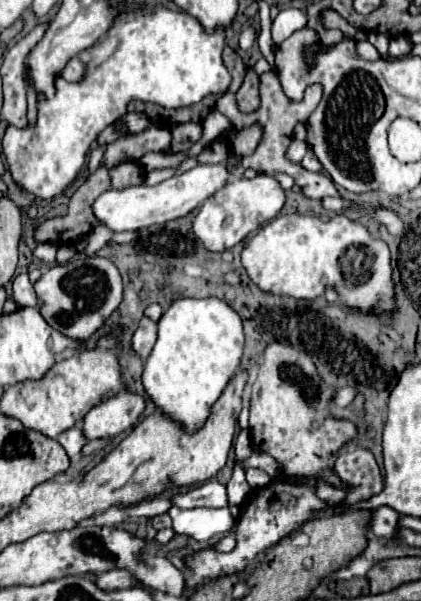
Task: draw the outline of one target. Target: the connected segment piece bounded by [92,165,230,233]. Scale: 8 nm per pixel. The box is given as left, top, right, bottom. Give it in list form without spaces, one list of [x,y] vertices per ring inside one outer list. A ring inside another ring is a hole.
[[[196,165],[194,169],[170,177],[158,185],[130,185],[124,189],[108,189],[104,191],[94,203],[92,213],[94,217],[114,233],[120,231],[138,231],[150,225],[166,223],[172,219],[180,219],[190,215],[202,201],[212,197],[218,189],[222,189],[228,181],[226,165]]]

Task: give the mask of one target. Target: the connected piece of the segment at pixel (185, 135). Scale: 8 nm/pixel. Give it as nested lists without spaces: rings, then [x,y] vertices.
[[[182,123],[172,127],[172,147],[168,153],[176,153],[176,151],[188,151],[190,145],[194,141],[198,141],[202,137],[202,127],[198,123]]]

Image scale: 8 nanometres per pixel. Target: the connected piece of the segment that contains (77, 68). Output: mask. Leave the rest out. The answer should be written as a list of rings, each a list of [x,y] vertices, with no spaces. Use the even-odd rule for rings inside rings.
[[[72,59],[72,61],[66,65],[66,69],[62,71],[62,75],[64,75],[66,81],[78,83],[78,81],[84,79],[84,71],[86,71],[86,63],[84,63],[84,61],[74,61],[74,59]]]

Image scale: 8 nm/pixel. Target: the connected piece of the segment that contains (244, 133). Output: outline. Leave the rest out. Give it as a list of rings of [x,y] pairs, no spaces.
[[[254,123],[254,125],[250,125],[250,127],[246,127],[246,129],[238,131],[238,133],[234,133],[234,137],[232,137],[232,151],[238,157],[250,155],[258,147],[258,143],[262,139],[262,131],[264,131],[262,125]]]

